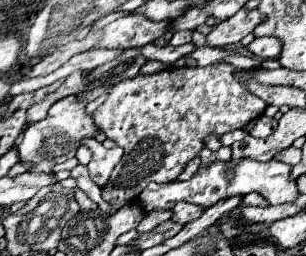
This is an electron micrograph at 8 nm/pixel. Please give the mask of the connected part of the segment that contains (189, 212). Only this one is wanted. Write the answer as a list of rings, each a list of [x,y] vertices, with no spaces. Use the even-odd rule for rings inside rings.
[[[177,203],[171,211],[173,211],[173,217],[171,219],[175,223],[181,223],[181,225],[185,225],[185,223],[189,223],[193,219],[199,219],[203,215],[203,207],[189,205],[189,203]]]

